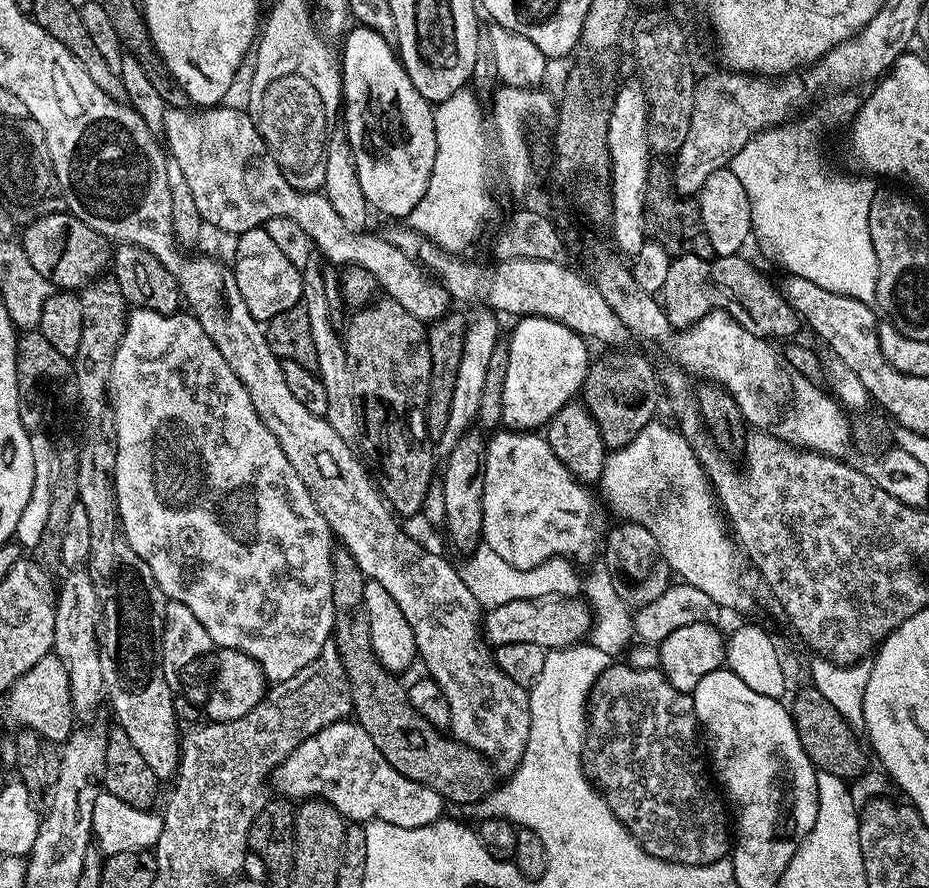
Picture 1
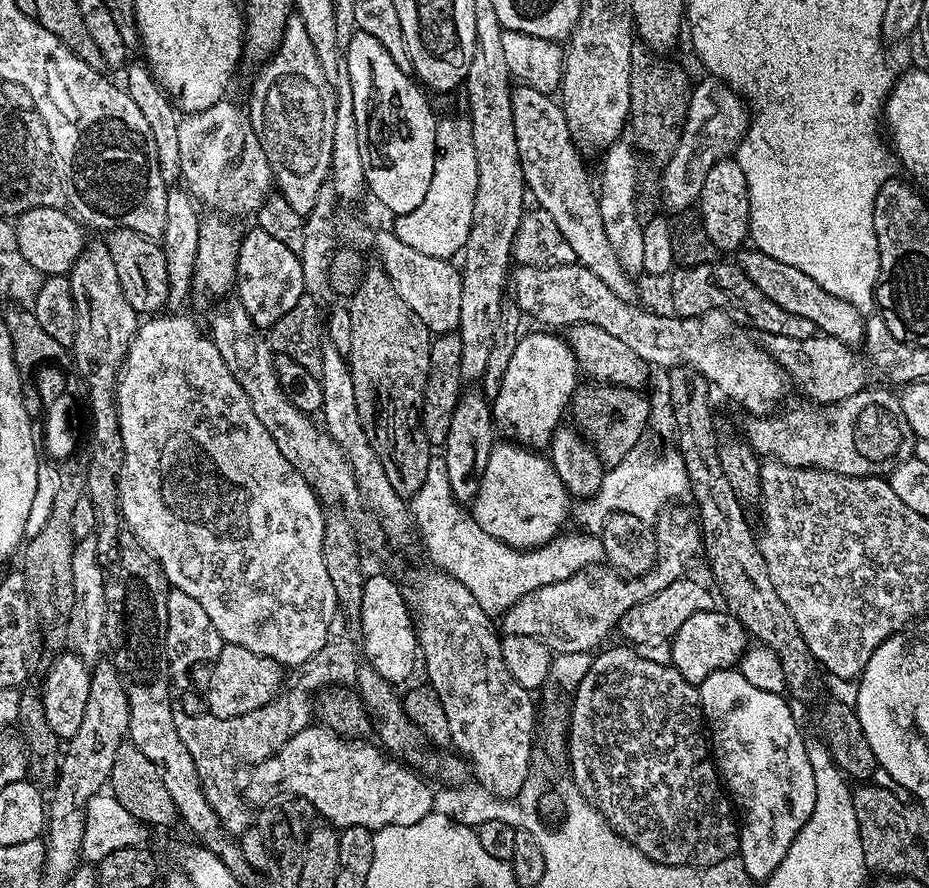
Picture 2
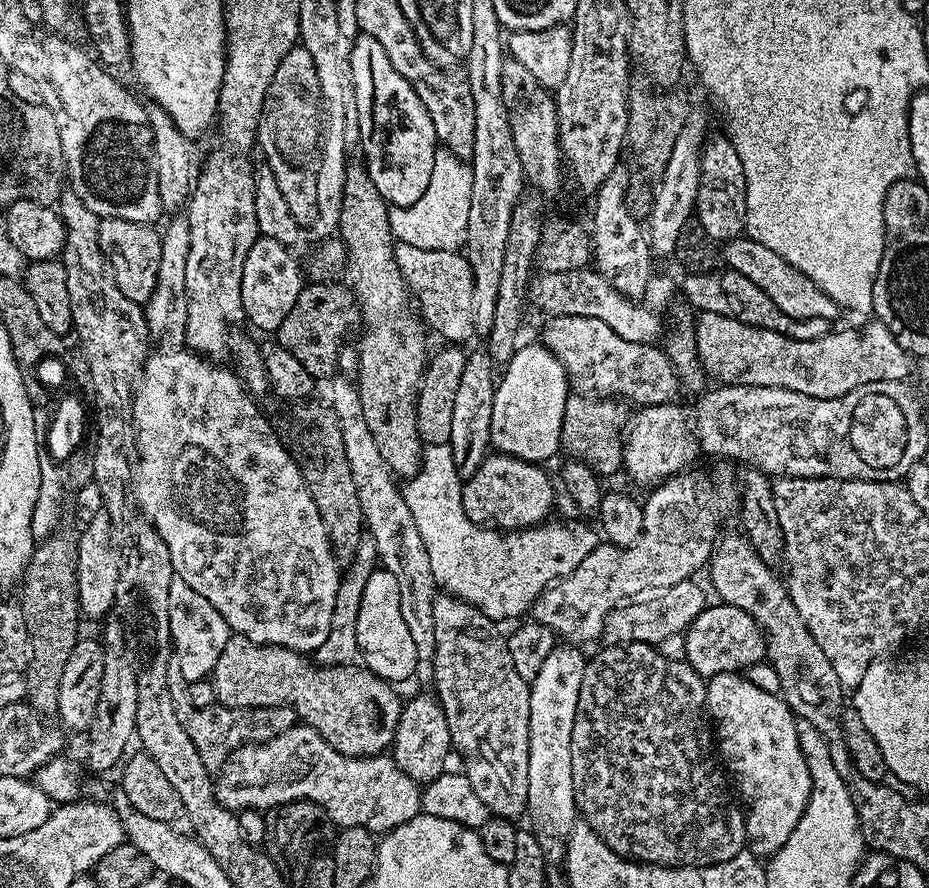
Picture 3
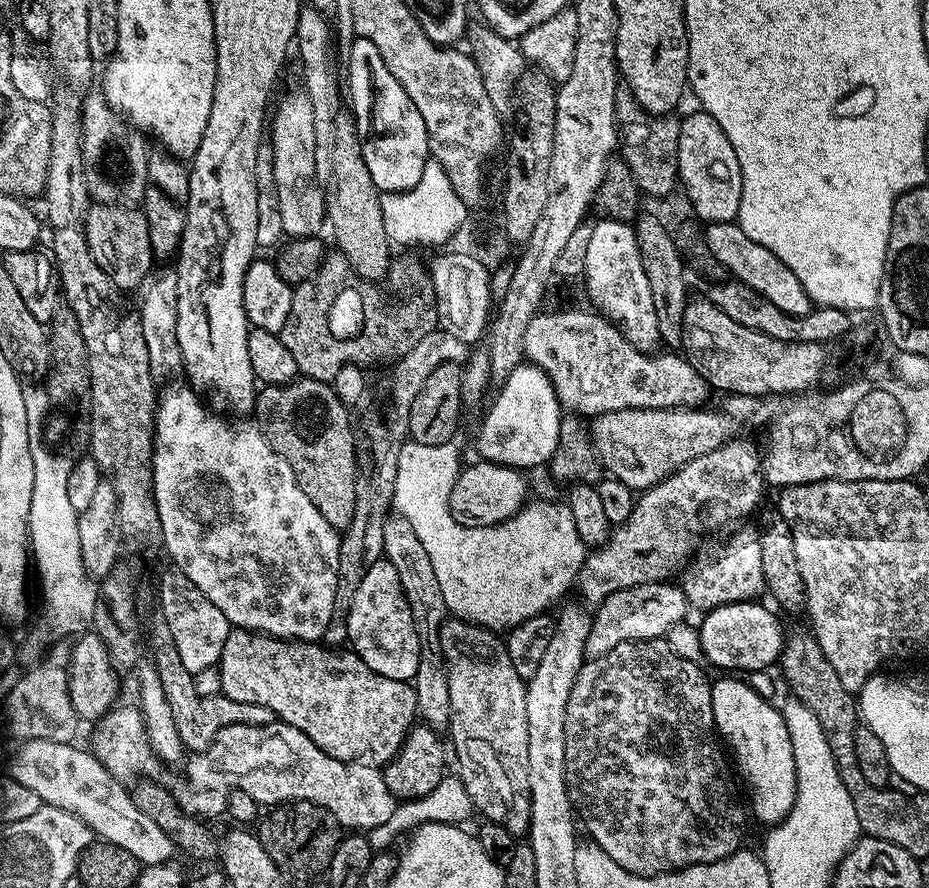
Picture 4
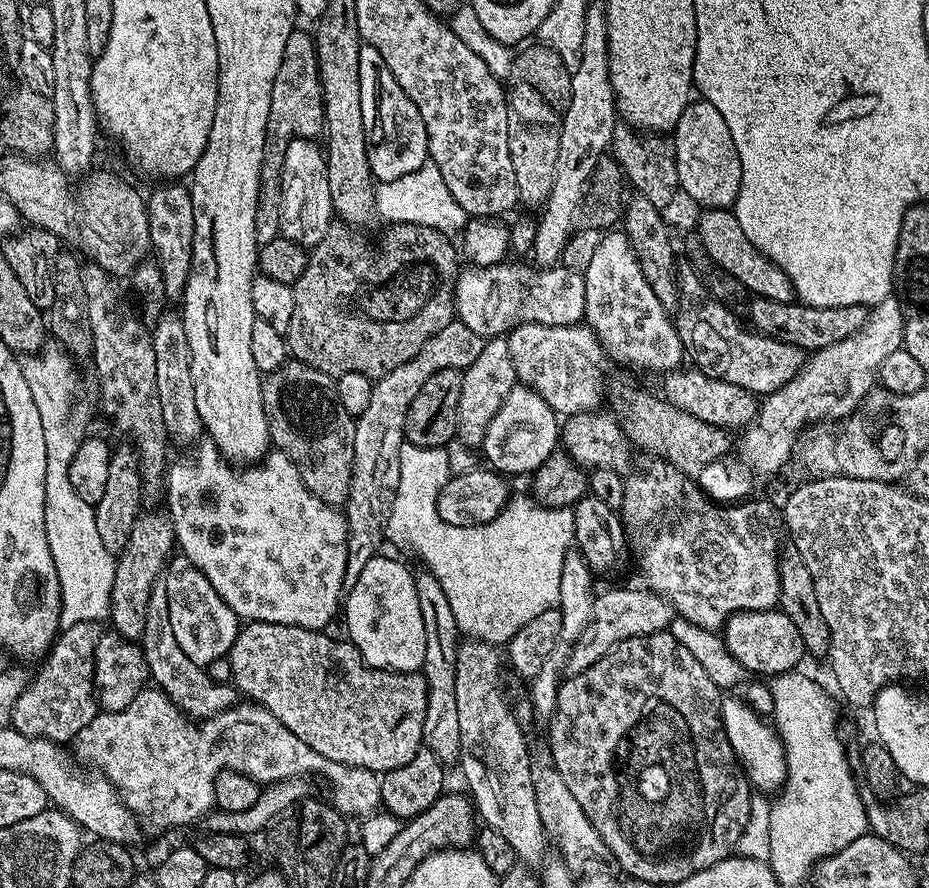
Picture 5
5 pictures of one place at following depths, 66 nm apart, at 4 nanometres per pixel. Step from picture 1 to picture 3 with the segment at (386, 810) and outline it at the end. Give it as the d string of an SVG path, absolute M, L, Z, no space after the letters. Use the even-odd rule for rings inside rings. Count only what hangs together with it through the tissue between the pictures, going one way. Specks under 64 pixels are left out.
M297 723L295 728L289 732L283 732L273 738L273 740L266 740L263 744L246 744L239 749L231 758L224 761L222 767L219 769L218 775L214 780L215 796L225 807L231 810L241 809L259 809L259 810L276 810L285 804L294 802L295 800L308 800L312 804L317 804L323 810L325 817L329 821L332 820L336 826L340 828L349 828L350 826L362 826L366 830L370 830L373 834L383 834L391 832L393 828L402 826L410 818L421 815L420 811L420 793L422 791L421 785L416 784L406 774L402 774L402 770L398 770L396 763L392 761L391 755L381 754L378 756L343 756L338 750L334 750L334 746L330 746L330 742L326 742L326 738L322 738L322 734L318 734L313 728L308 727L307 724Z

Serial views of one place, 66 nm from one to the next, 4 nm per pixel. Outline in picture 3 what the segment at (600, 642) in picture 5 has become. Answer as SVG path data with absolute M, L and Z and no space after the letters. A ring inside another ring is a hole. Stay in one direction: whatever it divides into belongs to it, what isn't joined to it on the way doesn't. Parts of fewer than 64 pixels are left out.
M695 579L683 580L674 586L657 591L647 598L636 598L631 602L619 604L606 618L602 640L605 645L613 644L651 644L663 645L663 640L671 636L679 637L698 618L706 606L704 592L696 585Z

